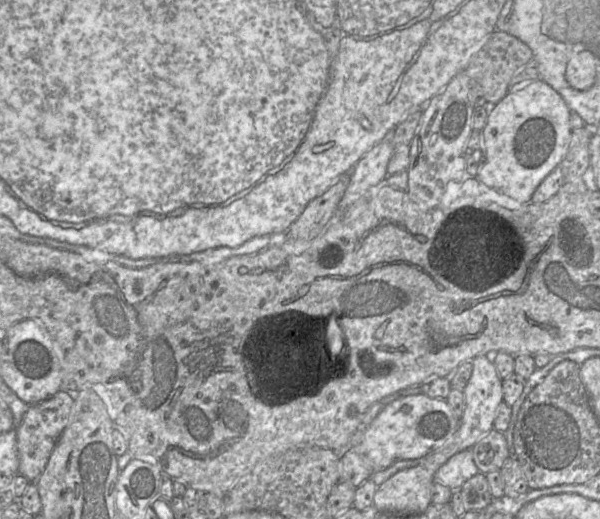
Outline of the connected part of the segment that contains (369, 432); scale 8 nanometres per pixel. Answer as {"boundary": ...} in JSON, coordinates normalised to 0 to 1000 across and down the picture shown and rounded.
{"boundary":[[[708,759],[668,765],[645,782],[603,827],[607,875],[623,908],[637,906],[665,886],[690,886],[737,861],[760,832],[765,811],[740,769],[722,769]]]}

